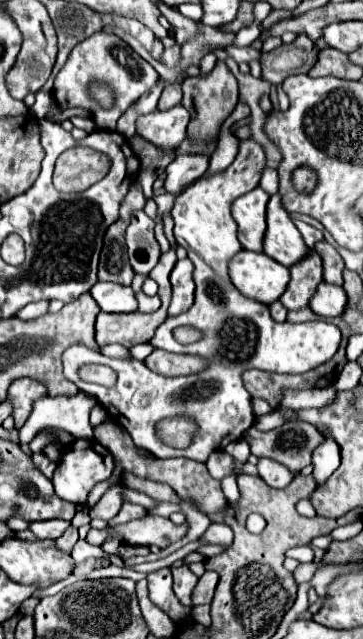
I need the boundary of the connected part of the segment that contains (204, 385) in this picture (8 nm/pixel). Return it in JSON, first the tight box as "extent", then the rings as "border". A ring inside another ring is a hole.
{"extent":[63,139,341,461],"border":[[[245,139],[239,145],[237,159],[215,177],[201,179],[187,187],[171,209],[175,221],[175,241],[185,245],[189,251],[189,259],[195,265],[195,303],[189,311],[169,317],[155,333],[153,345],[157,349],[167,349],[171,353],[197,353],[209,359],[209,369],[197,375],[187,377],[163,377],[147,369],[145,361],[135,357],[129,359],[113,359],[105,357],[99,351],[93,351],[85,345],[71,345],[63,353],[63,373],[69,381],[73,381],[79,391],[95,397],[107,413],[111,413],[117,421],[127,427],[135,445],[149,451],[157,459],[169,457],[187,457],[195,461],[205,461],[215,449],[225,449],[231,441],[241,439],[243,431],[253,425],[253,407],[251,395],[243,387],[241,373],[249,367],[265,369],[271,373],[305,373],[309,367],[317,367],[329,361],[341,343],[341,331],[329,321],[307,321],[307,323],[275,323],[271,319],[269,307],[243,297],[239,289],[229,279],[229,261],[237,255],[241,247],[237,239],[237,223],[231,215],[231,203],[249,193],[259,185],[261,171],[265,167],[265,153],[261,145],[253,139]],[[179,325],[191,325],[205,333],[205,337],[191,345],[181,345],[173,337],[173,329]],[[85,363],[103,363],[117,371],[115,387],[101,387],[95,383],[85,383],[79,379],[77,369]],[[179,413],[191,415],[199,431],[195,441],[187,449],[173,449],[161,443],[155,435],[155,423],[163,417],[173,417]]]}

